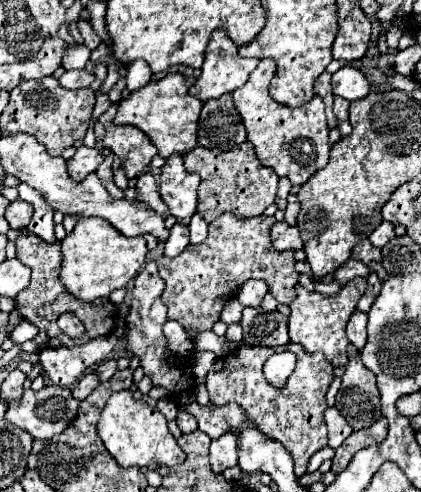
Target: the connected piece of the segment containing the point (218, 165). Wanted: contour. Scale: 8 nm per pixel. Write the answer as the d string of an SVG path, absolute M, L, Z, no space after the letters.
M248 140L228 152L198 146L194 152L188 152L184 156L184 168L190 174L198 174L202 178L198 186L198 214L208 224L212 224L224 212L232 212L234 216L240 216L240 218L262 216L262 212L270 204L274 204L278 176L272 168L266 168L260 164Z

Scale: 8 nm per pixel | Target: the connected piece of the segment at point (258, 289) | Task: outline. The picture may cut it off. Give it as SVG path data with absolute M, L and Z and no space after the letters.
M254 278L254 280L246 280L244 284L242 284L242 288L240 288L240 292L238 292L238 300L240 300L240 304L242 306L260 306L260 302L262 302L262 296L266 294L266 284L264 284L264 280L258 280L258 278Z

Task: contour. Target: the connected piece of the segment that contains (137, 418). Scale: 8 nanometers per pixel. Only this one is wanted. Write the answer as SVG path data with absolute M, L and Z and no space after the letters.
M120 390L114 392L98 420L98 436L102 438L106 450L124 466L148 466L150 462L158 462L164 466L176 466L186 456L182 448L176 444L176 438L168 430L166 418L152 406L148 406L144 400L136 400L132 396L132 390Z

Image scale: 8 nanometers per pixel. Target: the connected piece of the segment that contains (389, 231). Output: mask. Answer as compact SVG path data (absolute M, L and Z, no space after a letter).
M382 222L372 234L370 234L370 242L372 246L382 248L390 238L394 238L394 226L390 222Z

